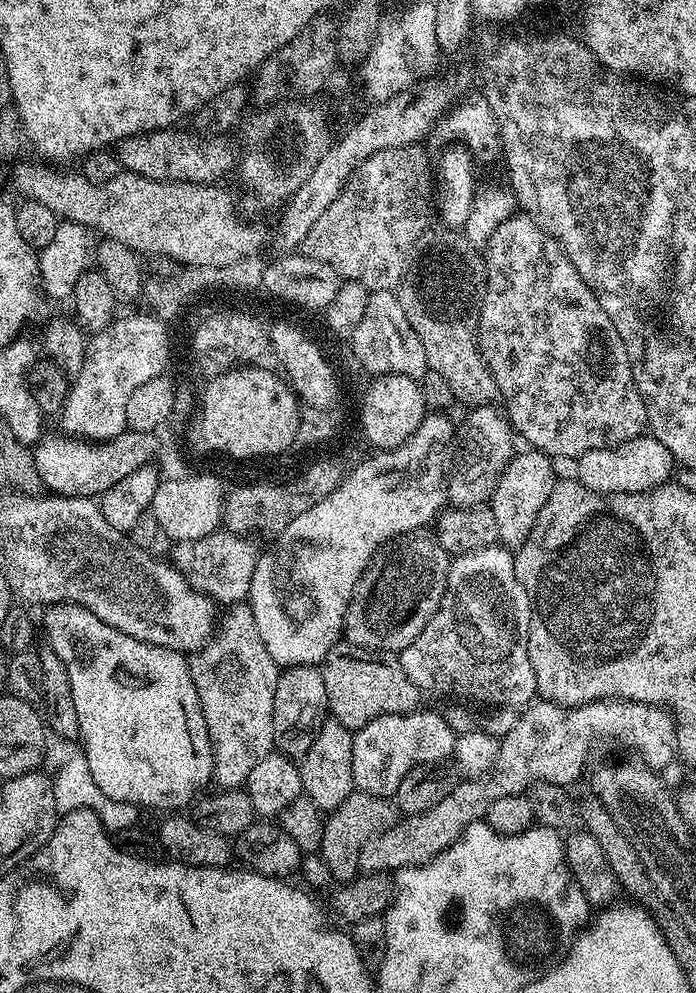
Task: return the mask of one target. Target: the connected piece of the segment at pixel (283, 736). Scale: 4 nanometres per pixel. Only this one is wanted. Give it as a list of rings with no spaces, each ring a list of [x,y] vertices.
[[[303,664],[281,671],[278,686],[274,689],[275,751],[293,758],[304,756],[328,715],[326,682],[323,671],[317,665]]]

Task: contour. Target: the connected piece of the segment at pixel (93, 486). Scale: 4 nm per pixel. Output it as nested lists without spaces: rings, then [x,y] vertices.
[[[45,435],[33,447],[35,465],[38,476],[47,491],[53,495],[66,497],[98,498],[110,486],[116,485],[128,477],[134,470],[140,469],[140,460],[96,460],[96,452],[92,452],[92,442],[70,437]]]

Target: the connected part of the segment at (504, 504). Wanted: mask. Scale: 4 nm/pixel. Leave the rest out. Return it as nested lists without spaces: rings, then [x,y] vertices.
[[[535,450],[517,451],[506,470],[498,478],[498,486],[494,486],[494,494],[490,507],[498,525],[498,541],[503,547],[515,550],[530,538],[530,530],[534,530],[534,522],[538,522],[538,514],[542,506],[546,506],[546,498],[550,498],[550,490],[554,490],[558,473],[553,457]]]

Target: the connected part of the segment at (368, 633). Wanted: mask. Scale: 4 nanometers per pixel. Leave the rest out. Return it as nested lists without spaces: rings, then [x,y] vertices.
[[[409,534],[383,544],[369,562],[348,604],[343,639],[359,648],[389,654],[398,654],[410,646],[442,602],[449,563],[447,550],[432,534]]]

